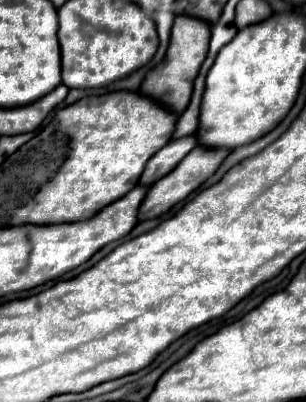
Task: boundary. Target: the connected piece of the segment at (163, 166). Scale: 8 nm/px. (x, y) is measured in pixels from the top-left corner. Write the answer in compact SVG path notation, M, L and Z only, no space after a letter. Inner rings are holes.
M196 133L188 135L184 139L172 139L166 147L162 147L146 165L146 171L142 173L140 183L152 185L160 177L164 177L168 171L172 171L192 149L196 147Z

